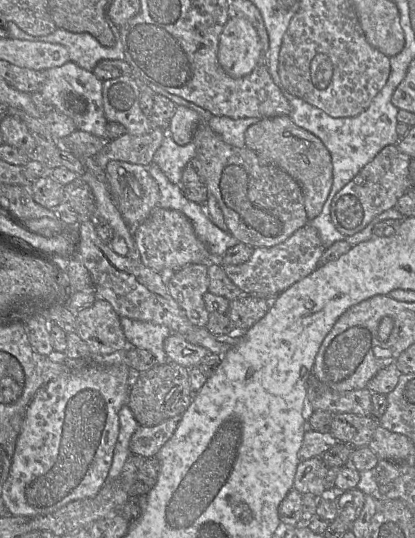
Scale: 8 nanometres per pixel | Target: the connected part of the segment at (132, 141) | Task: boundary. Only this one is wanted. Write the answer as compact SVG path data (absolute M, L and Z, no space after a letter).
M153 126L144 135L125 132L116 139L106 140L103 148L95 155L94 161L102 170L106 170L107 164L112 160L148 167L166 134L168 131Z

